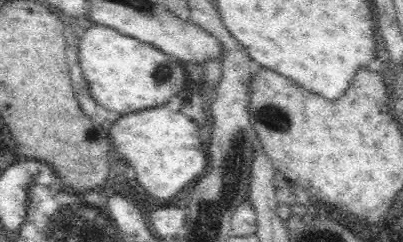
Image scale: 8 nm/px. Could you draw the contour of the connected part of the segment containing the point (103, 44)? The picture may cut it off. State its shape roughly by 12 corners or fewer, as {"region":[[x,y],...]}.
{"region":[[87,24],[79,66],[119,114],[187,94],[181,60]]}

